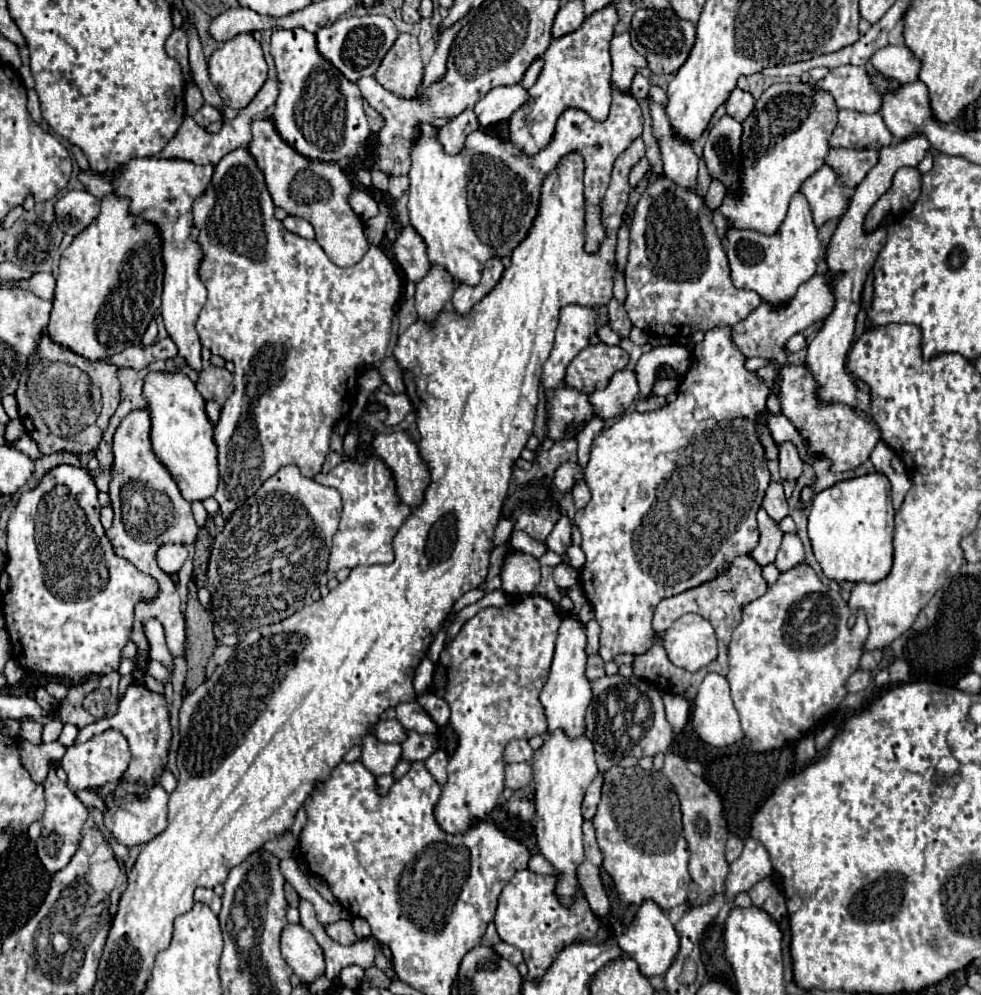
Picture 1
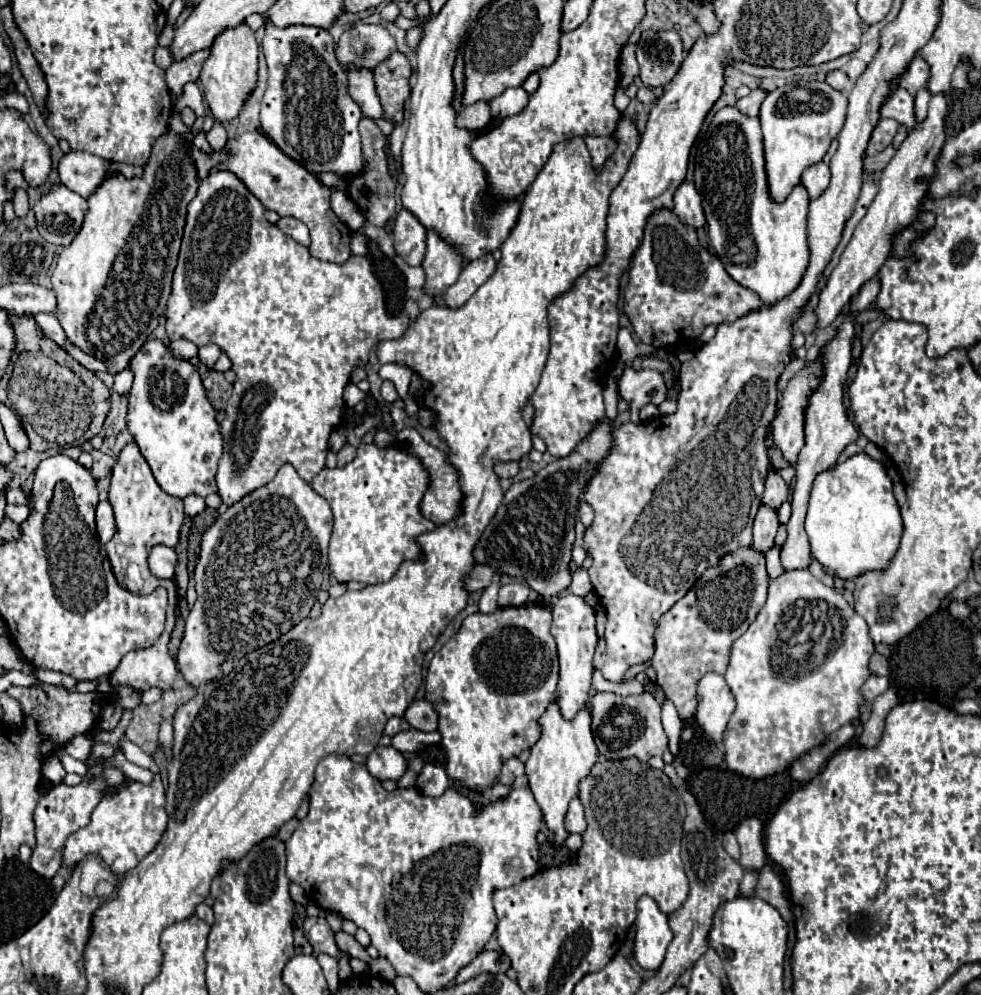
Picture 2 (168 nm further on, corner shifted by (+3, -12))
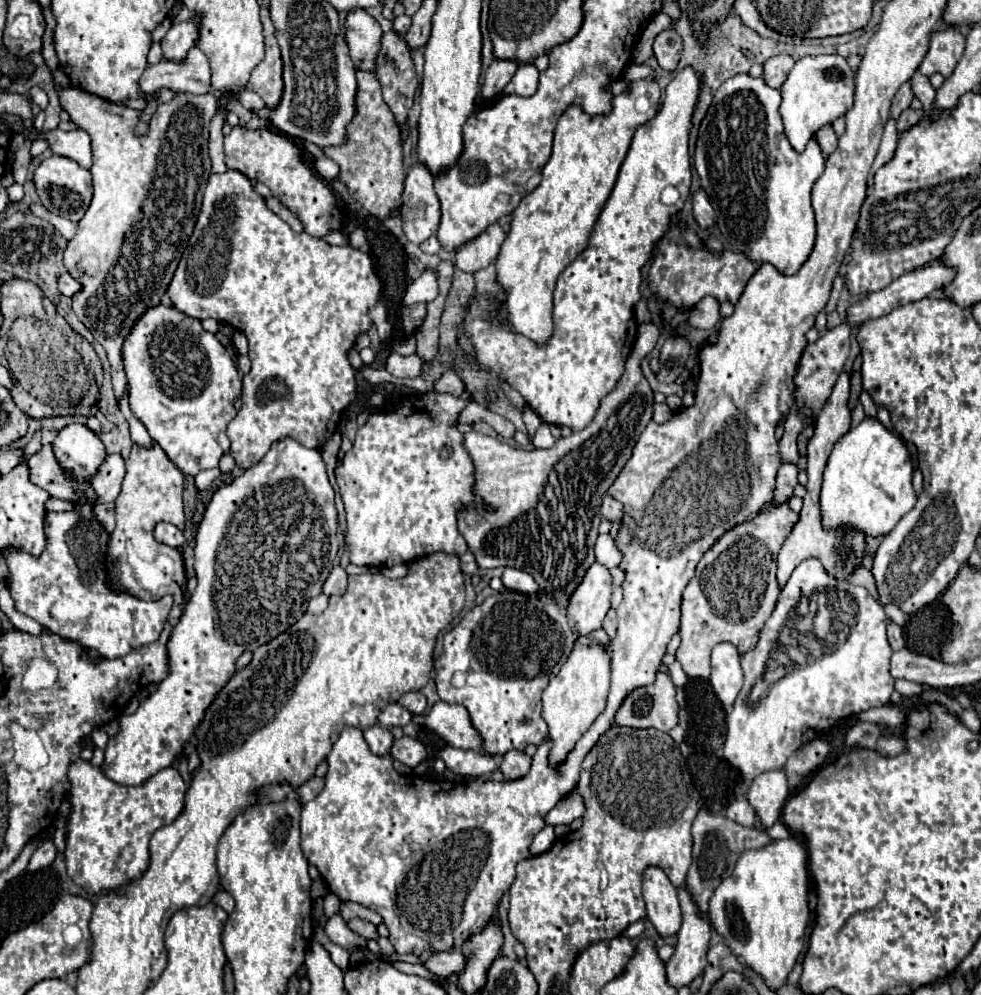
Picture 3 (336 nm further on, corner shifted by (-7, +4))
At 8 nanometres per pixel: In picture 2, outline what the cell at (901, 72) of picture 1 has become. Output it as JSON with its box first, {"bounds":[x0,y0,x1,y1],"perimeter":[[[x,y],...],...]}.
{"bounds":[900,54,930,96],"perimeter":[[[916,54],[912,64],[908,66],[908,76],[904,76],[904,80],[900,80],[900,86],[904,90],[908,90],[912,96],[916,96],[916,92],[920,88],[928,86],[928,80],[930,80],[930,66],[926,64],[926,60],[920,54]]]}

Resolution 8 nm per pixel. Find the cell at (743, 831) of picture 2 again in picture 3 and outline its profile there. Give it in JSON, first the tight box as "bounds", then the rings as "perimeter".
{"bounds":[746,770,788,828],"perimeter":[[[780,770],[756,776],[746,792],[746,800],[750,800],[750,806],[754,808],[764,828],[774,826],[774,822],[780,818],[786,798],[788,798],[788,782],[784,772]]]}

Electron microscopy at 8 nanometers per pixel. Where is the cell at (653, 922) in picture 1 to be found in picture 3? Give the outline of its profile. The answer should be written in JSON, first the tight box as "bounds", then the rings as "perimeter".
{"bounds":[642,866,682,938],"perimeter":[[[648,866],[642,874],[642,894],[648,910],[648,920],[654,924],[656,932],[666,938],[674,936],[682,924],[682,912],[678,904],[678,890],[672,886],[668,876],[656,868]]]}

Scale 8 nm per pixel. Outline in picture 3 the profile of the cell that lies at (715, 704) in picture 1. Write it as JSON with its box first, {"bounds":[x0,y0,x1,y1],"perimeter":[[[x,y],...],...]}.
{"bounds":[710,642,744,712],"perimeter":[[[720,642],[714,646],[710,682],[724,710],[730,712],[738,692],[742,690],[742,682],[744,682],[742,668],[740,668],[740,654],[732,644]]]}

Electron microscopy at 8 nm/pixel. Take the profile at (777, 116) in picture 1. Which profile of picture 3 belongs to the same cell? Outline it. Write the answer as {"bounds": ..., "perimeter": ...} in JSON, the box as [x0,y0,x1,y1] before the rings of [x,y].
{"bounds":[780,54,854,152],"perimeter":[[[838,54],[806,56],[790,70],[786,82],[780,88],[780,94],[780,116],[784,122],[786,138],[796,152],[804,152],[806,144],[818,134],[820,128],[834,124],[850,110],[850,104],[854,104],[854,72]]]}

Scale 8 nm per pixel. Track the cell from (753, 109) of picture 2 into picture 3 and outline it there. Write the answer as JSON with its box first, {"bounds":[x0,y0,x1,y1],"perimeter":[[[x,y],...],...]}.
{"bounds":[762,56,794,88],"perimeter":[[[774,56],[764,64],[762,78],[766,80],[766,84],[770,84],[770,88],[780,88],[788,72],[792,70],[792,66],[794,66],[794,60],[790,56]]]}

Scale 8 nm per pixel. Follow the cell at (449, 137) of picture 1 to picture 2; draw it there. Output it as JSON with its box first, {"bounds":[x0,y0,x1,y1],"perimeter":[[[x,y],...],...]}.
{"bounds":[458,100,490,132],"perimeter":[[[484,100],[466,106],[466,108],[458,114],[458,124],[460,124],[460,128],[468,128],[470,132],[482,130],[488,122],[490,122],[490,102],[484,102]]]}

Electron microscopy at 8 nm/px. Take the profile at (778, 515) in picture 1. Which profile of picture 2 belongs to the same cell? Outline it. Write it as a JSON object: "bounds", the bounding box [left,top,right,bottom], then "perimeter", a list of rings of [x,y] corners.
{"bounds":[762,466,790,508],"perimeter":[[[770,466],[768,476],[766,476],[766,492],[764,492],[764,496],[762,496],[762,502],[764,502],[764,504],[772,504],[772,508],[780,508],[780,504],[782,504],[784,500],[788,500],[788,496],[790,496],[788,484],[786,484],[784,478],[778,474],[778,470]]]}

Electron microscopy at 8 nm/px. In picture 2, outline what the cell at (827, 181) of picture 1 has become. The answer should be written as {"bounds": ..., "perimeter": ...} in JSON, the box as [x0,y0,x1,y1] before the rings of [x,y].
{"bounds":[802,162,830,200],"perimeter":[[[824,162],[808,166],[802,174],[802,184],[808,190],[810,200],[820,196],[820,192],[824,192],[824,188],[828,188],[828,182],[830,182],[830,168]]]}

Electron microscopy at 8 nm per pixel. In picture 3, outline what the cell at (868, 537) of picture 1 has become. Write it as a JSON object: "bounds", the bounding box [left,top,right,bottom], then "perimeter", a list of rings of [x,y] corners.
{"bounds":[820,418,914,536],"perimeter":[[[866,418],[834,444],[820,496],[820,514],[826,530],[852,528],[866,536],[884,536],[914,504],[910,454],[894,432],[888,432],[878,420]]]}

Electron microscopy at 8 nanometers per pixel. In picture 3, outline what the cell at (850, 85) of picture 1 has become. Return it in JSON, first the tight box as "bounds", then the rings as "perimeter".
{"bounds":[912,72,936,110],"perimeter":[[[916,72],[916,74],[912,76],[912,92],[914,92],[914,96],[922,102],[922,108],[924,108],[924,110],[930,110],[930,106],[932,106],[932,102],[934,102],[936,90],[930,86],[928,78],[922,76],[920,72]]]}

